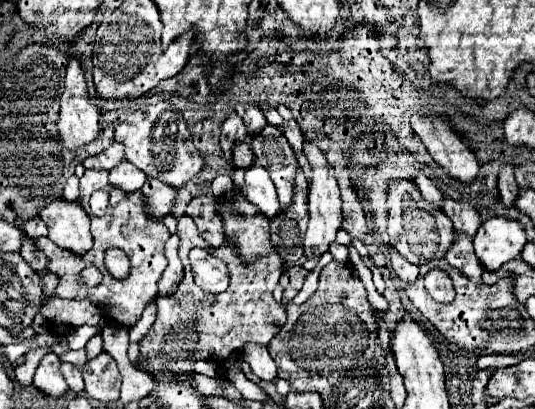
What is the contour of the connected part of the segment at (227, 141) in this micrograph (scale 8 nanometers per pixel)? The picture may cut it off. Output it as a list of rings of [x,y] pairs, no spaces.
[[[232,111],[232,113],[226,117],[226,121],[222,123],[222,133],[220,133],[220,145],[222,145],[222,151],[226,153],[226,159],[228,159],[228,161],[232,161],[232,159],[230,159],[232,145],[234,145],[236,141],[244,141],[244,139],[246,139],[246,127],[244,127],[244,123],[242,123],[242,117],[240,117],[236,111]]]

